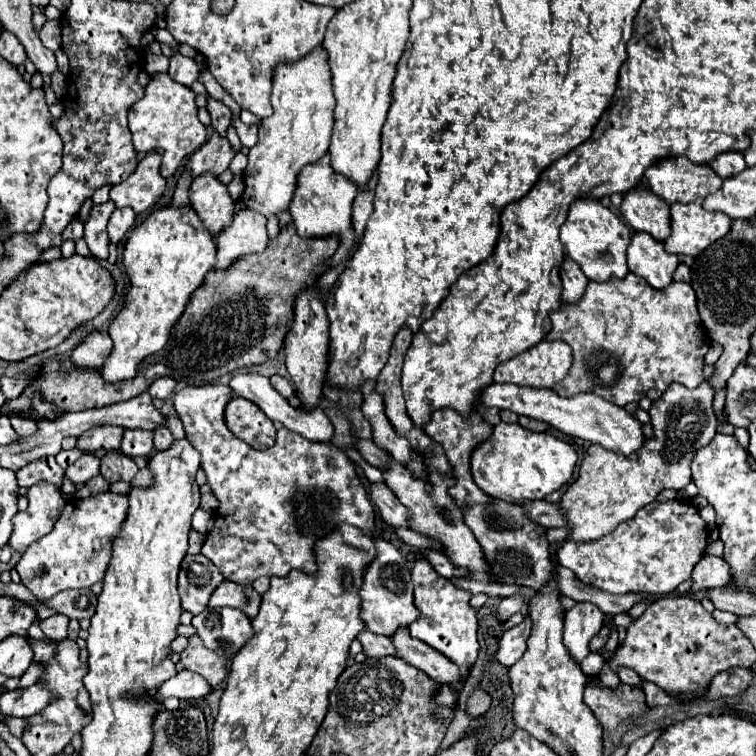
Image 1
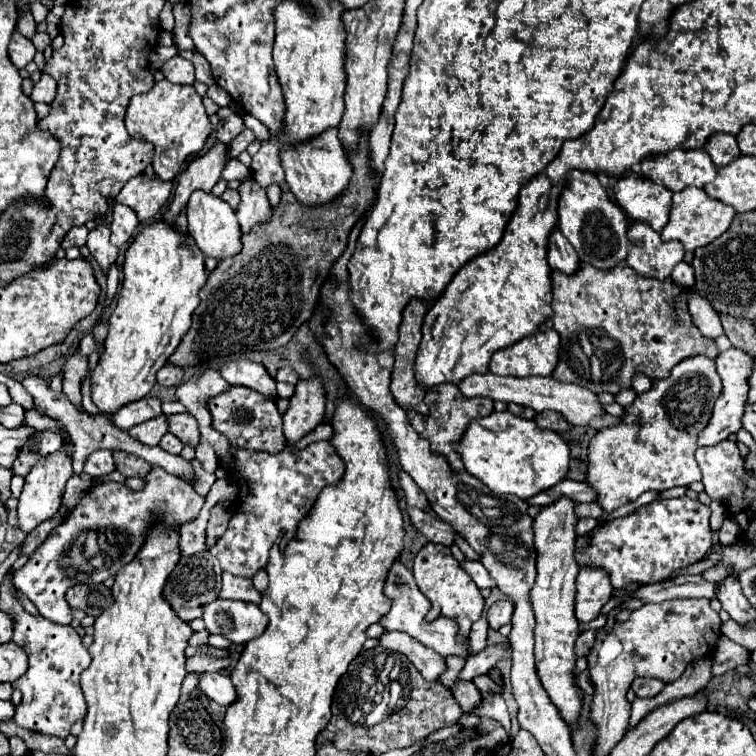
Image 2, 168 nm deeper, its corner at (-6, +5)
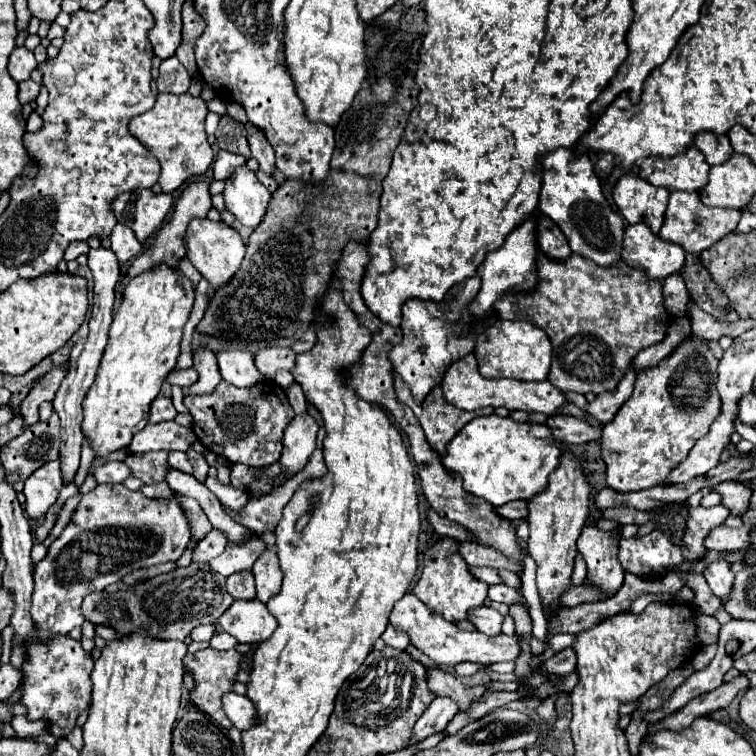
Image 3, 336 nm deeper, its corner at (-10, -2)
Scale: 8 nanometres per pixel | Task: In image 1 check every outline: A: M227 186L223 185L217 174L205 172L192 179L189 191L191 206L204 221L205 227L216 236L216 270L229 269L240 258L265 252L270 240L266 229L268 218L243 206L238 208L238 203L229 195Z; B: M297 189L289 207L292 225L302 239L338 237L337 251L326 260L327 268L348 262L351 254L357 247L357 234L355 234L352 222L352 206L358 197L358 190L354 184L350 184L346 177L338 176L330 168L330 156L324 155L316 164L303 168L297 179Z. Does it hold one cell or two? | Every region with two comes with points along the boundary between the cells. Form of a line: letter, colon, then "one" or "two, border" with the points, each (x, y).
A: two, border (237, 207), (229, 223), (215, 235)
B: one

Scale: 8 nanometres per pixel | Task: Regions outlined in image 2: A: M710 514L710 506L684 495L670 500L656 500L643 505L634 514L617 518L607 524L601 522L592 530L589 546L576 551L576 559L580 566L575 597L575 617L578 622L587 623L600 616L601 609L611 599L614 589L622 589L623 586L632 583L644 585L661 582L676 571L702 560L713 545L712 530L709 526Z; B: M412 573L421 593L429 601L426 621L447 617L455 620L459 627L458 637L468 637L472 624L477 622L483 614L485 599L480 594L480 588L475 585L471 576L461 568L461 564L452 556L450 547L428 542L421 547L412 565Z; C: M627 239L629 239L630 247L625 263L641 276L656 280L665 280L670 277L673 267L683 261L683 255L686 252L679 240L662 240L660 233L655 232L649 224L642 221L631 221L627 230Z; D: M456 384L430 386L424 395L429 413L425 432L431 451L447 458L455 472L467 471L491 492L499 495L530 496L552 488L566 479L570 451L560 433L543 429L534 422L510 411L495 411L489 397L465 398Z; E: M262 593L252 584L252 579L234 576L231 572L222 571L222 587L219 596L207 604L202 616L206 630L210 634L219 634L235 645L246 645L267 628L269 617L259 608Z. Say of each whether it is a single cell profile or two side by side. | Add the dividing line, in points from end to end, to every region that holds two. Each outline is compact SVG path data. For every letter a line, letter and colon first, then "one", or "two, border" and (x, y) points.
A: two, border (580, 567), (584, 564), (602, 567), (608, 573), (613, 589)
B: one
C: one
D: two, border (493, 411), (487, 415), (474, 417), (454, 444), (464, 470)
E: two, border (217, 597), (240, 599), (257, 605)

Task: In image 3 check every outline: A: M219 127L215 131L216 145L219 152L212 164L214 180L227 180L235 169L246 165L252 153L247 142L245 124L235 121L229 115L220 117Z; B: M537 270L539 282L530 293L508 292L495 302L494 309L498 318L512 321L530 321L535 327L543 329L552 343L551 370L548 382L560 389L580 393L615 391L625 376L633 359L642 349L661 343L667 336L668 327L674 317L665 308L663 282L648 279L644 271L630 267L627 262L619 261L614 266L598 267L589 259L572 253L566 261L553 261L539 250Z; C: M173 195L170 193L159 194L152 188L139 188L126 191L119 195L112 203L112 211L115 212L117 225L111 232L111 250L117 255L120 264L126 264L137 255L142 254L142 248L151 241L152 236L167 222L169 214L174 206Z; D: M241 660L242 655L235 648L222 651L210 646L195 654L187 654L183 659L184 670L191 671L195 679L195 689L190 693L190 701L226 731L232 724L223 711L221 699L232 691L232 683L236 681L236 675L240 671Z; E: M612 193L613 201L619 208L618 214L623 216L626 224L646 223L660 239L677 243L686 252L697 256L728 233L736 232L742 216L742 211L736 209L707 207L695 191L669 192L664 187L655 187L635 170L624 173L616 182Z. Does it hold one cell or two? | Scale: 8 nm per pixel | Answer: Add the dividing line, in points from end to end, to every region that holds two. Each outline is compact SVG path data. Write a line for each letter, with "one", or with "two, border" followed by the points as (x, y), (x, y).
A: two, border (220, 150), (224, 149), (241, 154), (247, 160)
B: one
C: two, border (118, 222), (126, 224), (135, 237), (144, 245)
D: one
E: two, border (670, 192), (663, 222), (658, 234)

